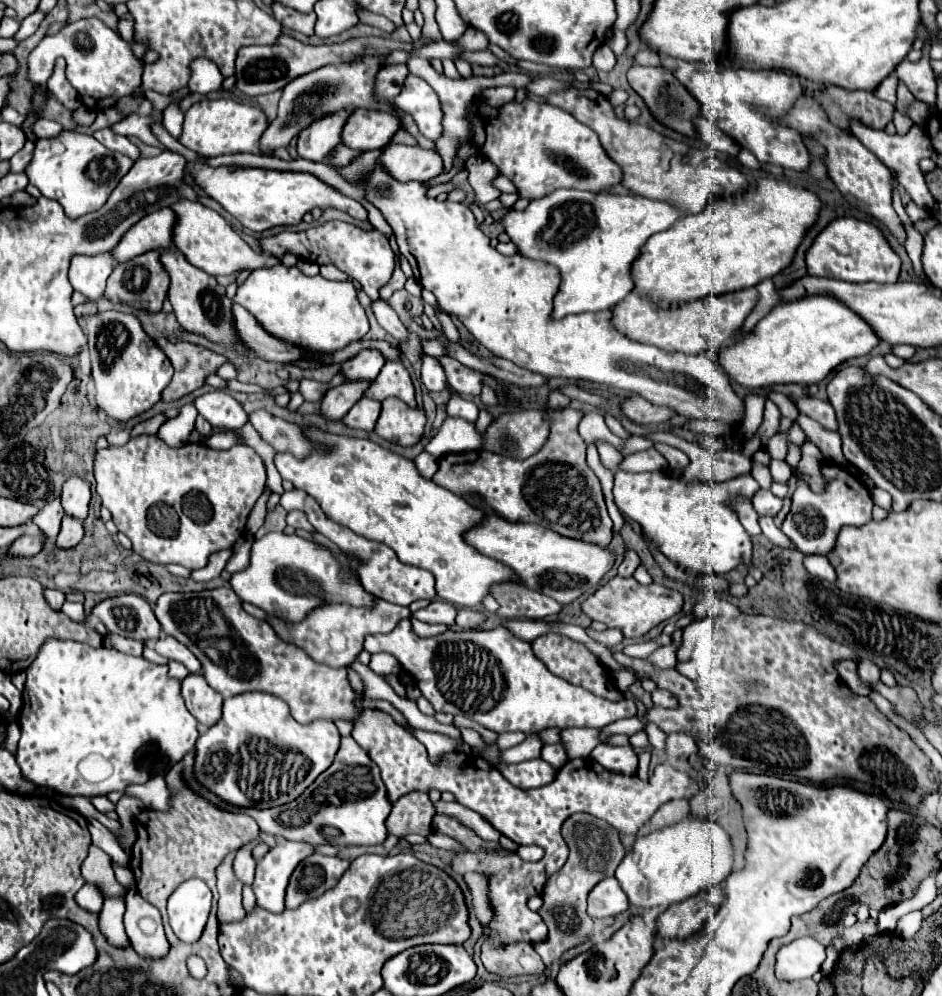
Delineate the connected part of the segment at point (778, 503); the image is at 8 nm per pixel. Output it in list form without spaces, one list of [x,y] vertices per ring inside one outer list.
[[[758,489],[756,495],[752,497],[752,505],[758,515],[770,515],[774,517],[782,509],[782,499],[778,499],[772,491]]]

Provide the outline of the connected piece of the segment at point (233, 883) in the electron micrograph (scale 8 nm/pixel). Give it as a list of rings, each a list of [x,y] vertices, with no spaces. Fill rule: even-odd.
[[[238,849],[228,853],[216,869],[218,893],[220,893],[220,899],[218,899],[218,919],[220,919],[220,923],[224,923],[226,919],[242,919],[242,915],[244,915],[244,907],[242,907],[242,887],[244,885],[234,875],[234,869],[232,869],[236,853],[238,853]]]

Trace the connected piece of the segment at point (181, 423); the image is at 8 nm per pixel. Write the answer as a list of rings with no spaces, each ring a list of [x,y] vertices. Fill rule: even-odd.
[[[184,405],[178,413],[178,417],[168,419],[160,429],[158,429],[158,437],[168,445],[168,447],[182,447],[188,443],[188,437],[194,429],[194,421],[196,421],[196,407],[194,405]]]

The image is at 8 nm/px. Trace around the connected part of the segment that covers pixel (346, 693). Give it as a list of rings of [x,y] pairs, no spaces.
[[[230,587],[198,593],[164,593],[156,601],[156,619],[162,631],[186,645],[202,663],[202,673],[212,689],[224,697],[246,691],[264,691],[284,699],[292,717],[306,725],[316,719],[350,719],[360,715],[352,705],[356,693],[350,687],[346,669],[332,669],[314,663],[302,649],[278,639],[274,629],[242,609]]]

